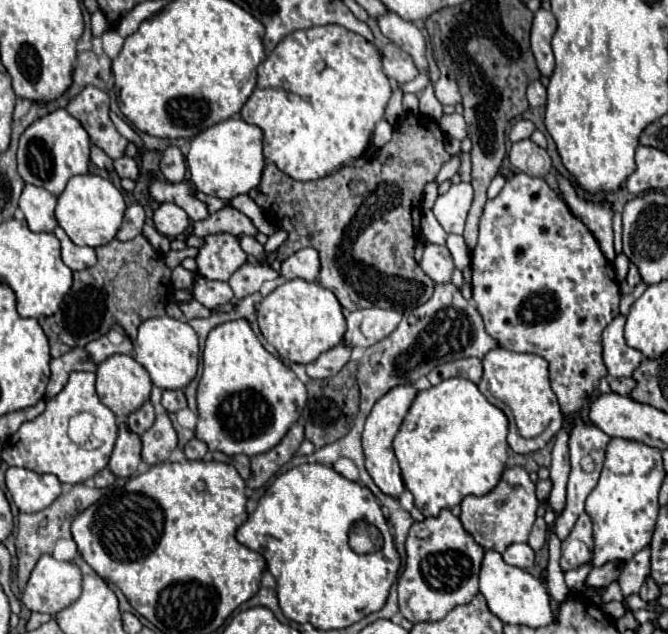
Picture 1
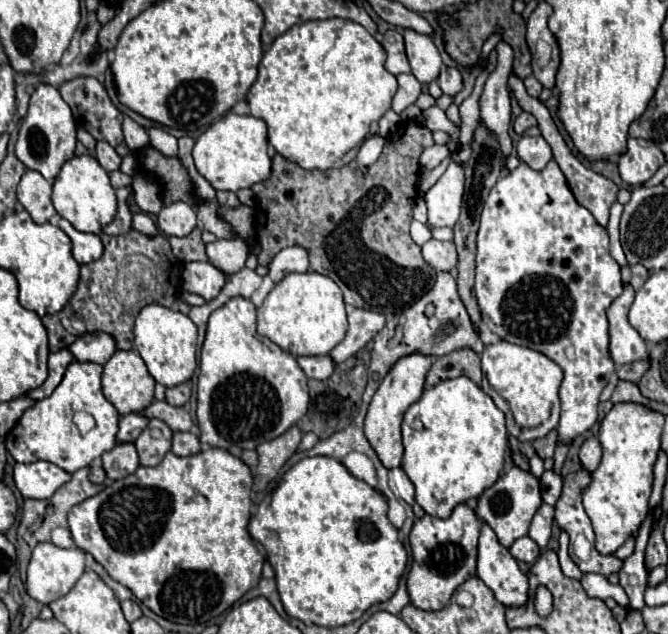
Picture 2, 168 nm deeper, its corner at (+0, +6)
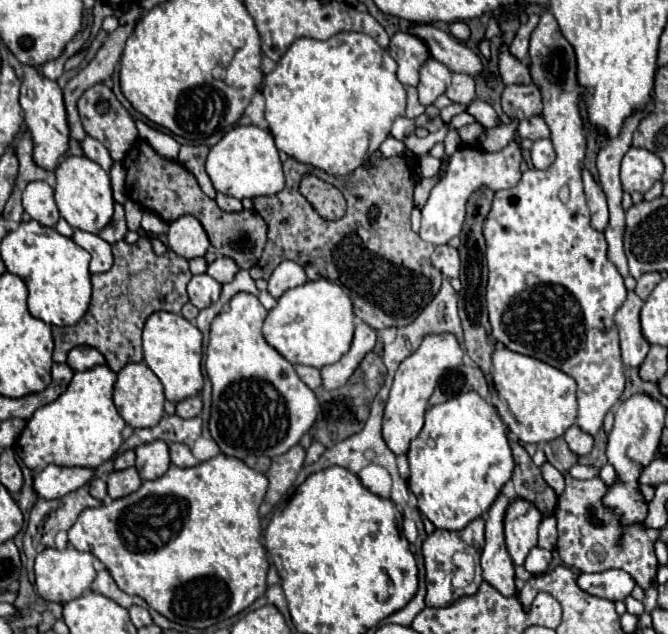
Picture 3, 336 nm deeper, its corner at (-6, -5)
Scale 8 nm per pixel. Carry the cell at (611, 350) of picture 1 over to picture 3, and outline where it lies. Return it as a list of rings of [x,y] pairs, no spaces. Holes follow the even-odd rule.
[[[628,292],[626,302],[616,312],[616,326],[620,334],[620,348],[622,348],[622,364],[626,368],[640,366],[646,360],[648,350],[650,350],[650,344],[640,332],[638,314],[640,314],[642,304],[644,302],[634,292]]]

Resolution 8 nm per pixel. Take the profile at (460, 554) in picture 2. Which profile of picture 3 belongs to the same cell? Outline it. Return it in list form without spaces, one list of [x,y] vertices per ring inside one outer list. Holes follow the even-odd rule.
[[[474,518],[466,528],[458,530],[458,532],[450,532],[450,530],[434,530],[422,544],[422,556],[424,556],[424,566],[426,566],[426,606],[430,608],[446,608],[448,604],[456,602],[462,596],[470,596],[478,590],[478,586],[482,584],[482,570],[480,570],[480,552],[484,548],[484,520],[482,518]],[[454,552],[466,552],[470,556],[474,556],[476,560],[476,574],[474,580],[466,586],[466,588],[454,588],[452,584],[452,576],[456,572],[456,566],[452,562]]]

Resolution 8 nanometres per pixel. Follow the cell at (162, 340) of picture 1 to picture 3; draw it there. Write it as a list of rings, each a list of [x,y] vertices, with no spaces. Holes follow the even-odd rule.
[[[154,312],[144,326],[144,362],[160,378],[166,400],[178,404],[184,398],[196,396],[202,386],[202,334],[186,318],[170,312]]]

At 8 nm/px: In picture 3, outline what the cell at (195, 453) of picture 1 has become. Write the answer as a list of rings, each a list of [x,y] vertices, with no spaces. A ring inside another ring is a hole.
[[[170,444],[170,460],[178,468],[188,468],[198,464],[198,458],[192,454],[190,446],[186,444]]]

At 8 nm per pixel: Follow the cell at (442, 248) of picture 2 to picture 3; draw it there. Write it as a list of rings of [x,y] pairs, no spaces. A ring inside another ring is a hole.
[[[436,246],[434,254],[432,254],[432,264],[448,278],[458,278],[458,270],[460,270],[460,256],[456,248],[450,246]]]

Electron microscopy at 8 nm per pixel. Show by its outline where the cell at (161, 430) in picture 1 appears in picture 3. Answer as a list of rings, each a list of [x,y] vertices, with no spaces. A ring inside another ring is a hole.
[[[154,440],[152,444],[142,444],[136,448],[136,470],[142,480],[160,478],[170,466],[170,452],[164,440]]]

